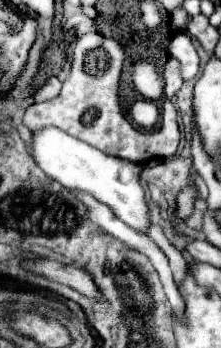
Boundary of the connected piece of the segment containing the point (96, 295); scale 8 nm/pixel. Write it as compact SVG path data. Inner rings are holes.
M39 259L39 261L33 261L33 263L25 263L25 265L31 267L33 271L37 271L37 273L45 275L45 277L51 277L59 283L73 287L75 291L79 291L79 293L95 299L95 301L103 301L101 289L97 287L93 275L83 267L63 265L63 263L53 261L53 259Z

